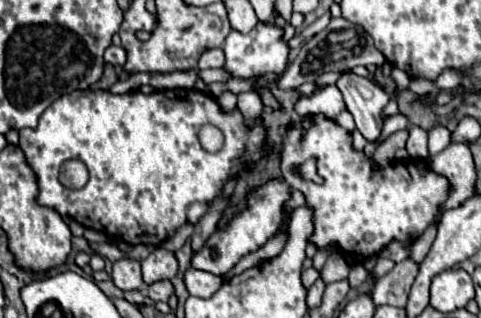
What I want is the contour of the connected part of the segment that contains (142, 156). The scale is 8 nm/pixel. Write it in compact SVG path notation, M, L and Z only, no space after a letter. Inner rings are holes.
M73 90L73 94L63 94L41 114L35 130L19 130L19 148L37 174L41 206L49 206L61 216L67 214L85 228L123 238L133 246L137 242L159 246L185 222L197 224L197 220L207 212L211 200L219 196L223 182L237 174L247 162L261 156L265 128L259 122L261 120L257 120L255 128L247 130L239 110L223 112L215 98L197 90L159 90L153 94L131 90L121 96L107 90ZM203 124L217 126L225 136L223 148L215 154L205 152L199 144L197 134ZM73 158L81 160L89 168L89 182L81 190L69 190L57 178L59 166Z

